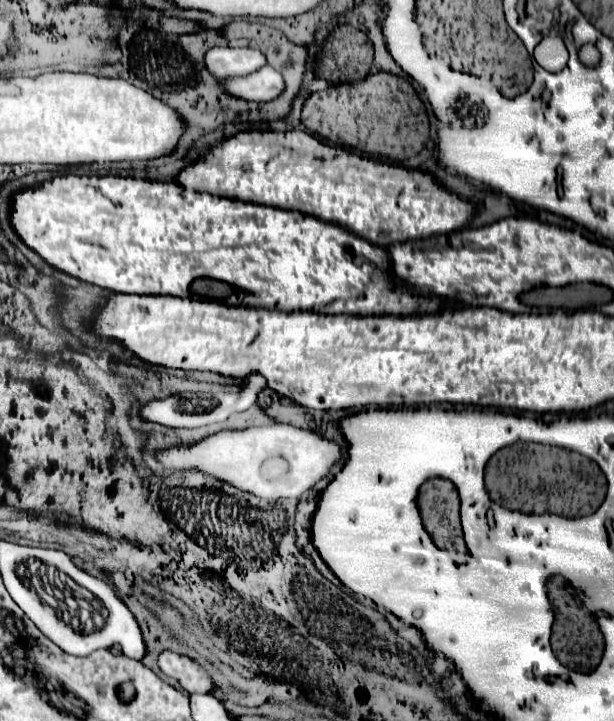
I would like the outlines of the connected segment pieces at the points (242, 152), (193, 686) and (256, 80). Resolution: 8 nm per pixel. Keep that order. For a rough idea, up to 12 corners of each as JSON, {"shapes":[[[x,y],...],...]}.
{"shapes":[[[307,131],[201,151],[185,189],[317,215],[385,247],[475,213],[429,175]],[[165,651],[159,667],[189,693],[211,691],[203,667]],[[265,65],[245,77],[219,81],[227,95],[269,101],[283,91],[283,77]]]}

